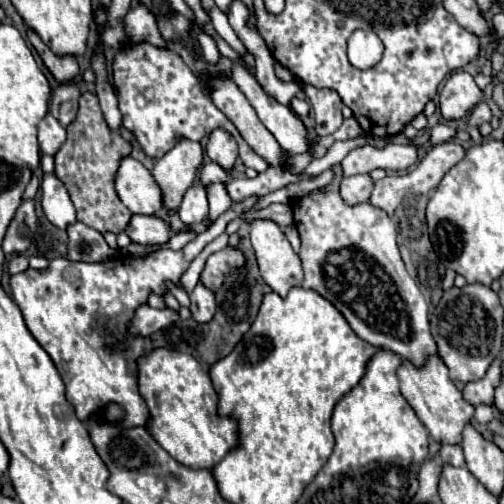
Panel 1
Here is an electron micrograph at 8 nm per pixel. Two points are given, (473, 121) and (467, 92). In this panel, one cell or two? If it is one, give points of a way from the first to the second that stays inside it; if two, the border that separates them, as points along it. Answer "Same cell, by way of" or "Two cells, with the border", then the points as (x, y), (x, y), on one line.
Two cells, with the border (468, 116), (472, 112), (472, 109), (474, 109), (474, 107), (476, 107), (476, 105), (479, 102), (481, 102), (481, 100), (484, 99)

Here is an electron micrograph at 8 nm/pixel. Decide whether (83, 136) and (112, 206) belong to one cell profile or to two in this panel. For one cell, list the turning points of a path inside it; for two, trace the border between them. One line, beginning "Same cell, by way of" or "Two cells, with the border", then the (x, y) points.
Same cell, by way of (92, 157), (107, 176)

